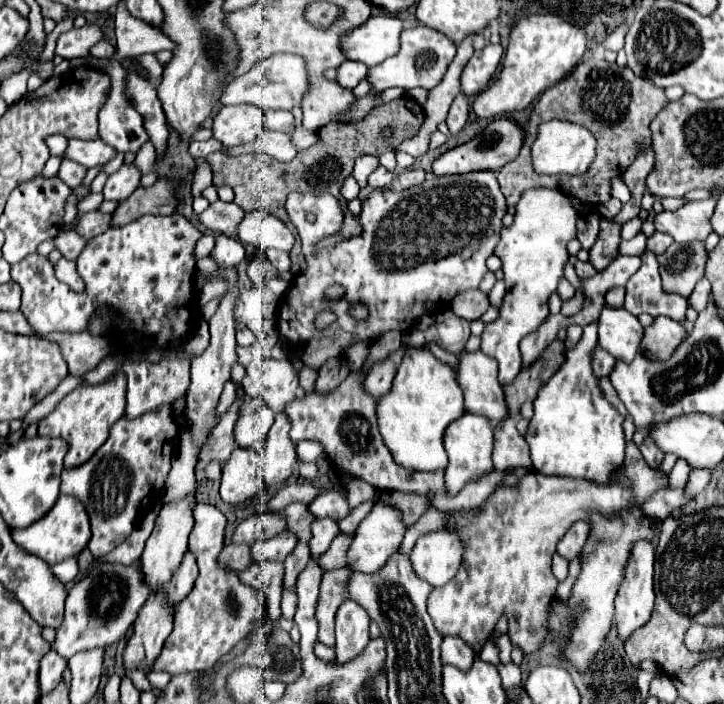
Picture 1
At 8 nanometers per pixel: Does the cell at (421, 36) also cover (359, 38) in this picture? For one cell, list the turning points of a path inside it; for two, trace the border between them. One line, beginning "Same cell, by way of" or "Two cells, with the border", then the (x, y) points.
Two cells, with the border (369, 68), (383, 63), (388, 57), (393, 57), (397, 55), (397, 52), (400, 52), (401, 34), (403, 31)

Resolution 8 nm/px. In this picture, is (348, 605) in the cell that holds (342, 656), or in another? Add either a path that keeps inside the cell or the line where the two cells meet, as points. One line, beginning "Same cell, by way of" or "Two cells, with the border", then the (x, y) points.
Same cell, by way of (339, 631)

